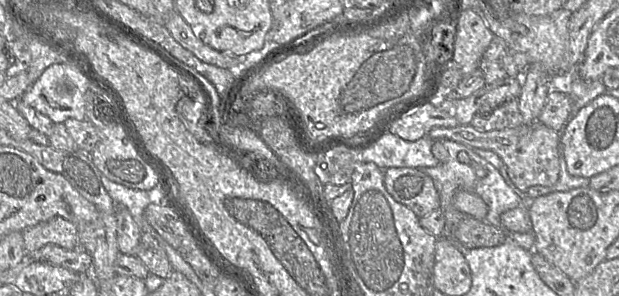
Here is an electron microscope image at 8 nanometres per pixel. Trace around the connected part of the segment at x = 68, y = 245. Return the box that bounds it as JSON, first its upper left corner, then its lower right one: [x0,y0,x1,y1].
[23,216,79,259]

